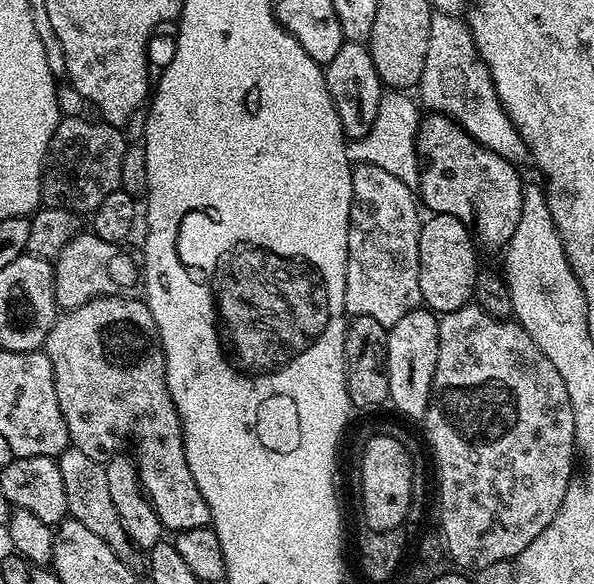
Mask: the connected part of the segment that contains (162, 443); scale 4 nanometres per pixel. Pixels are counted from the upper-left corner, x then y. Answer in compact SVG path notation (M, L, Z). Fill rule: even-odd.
M99 296L64 311L56 319L47 335L45 351L49 362L53 362L57 402L69 430L71 444L81 450L81 454L89 454L89 458L106 461L122 449L119 447L130 436L135 439L134 455L137 457L139 469L139 486L149 498L153 510L157 510L168 533L181 532L185 528L206 528L211 523L211 511L201 490L197 490L197 482L193 482L193 474L189 470L187 451L183 445L181 418L167 389L165 358L162 354L157 355L157 322L153 322L153 314L142 299L131 299L127 296ZM139 352L143 352L145 363L151 364L155 360L155 388L119 388L117 381L110 380L111 372L117 371L122 364L133 363Z

